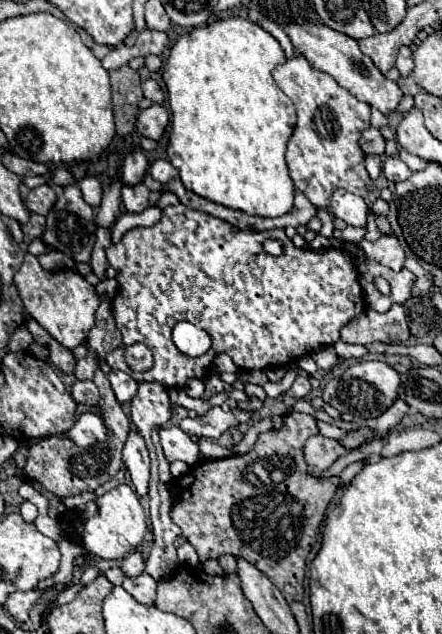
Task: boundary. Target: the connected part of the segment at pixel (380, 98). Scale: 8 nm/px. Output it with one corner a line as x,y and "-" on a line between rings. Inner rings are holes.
284,24
282,26
286,30
286,34
290,36
294,48
304,54
310,64
326,74
330,74
342,88
346,88
352,96
356,96
358,100
378,108
384,116
398,112
398,104
404,98
402,90
398,88
396,82
384,78
384,74
374,66
374,62
362,54
362,50
358,48
356,40
336,32
324,24

